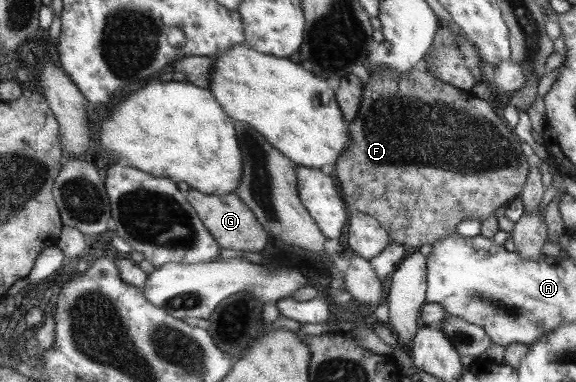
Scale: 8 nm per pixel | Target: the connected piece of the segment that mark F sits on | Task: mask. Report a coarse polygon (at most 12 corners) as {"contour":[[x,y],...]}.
{"contour":[[422,67],[363,79],[333,173],[421,247],[519,197],[481,98]]}

